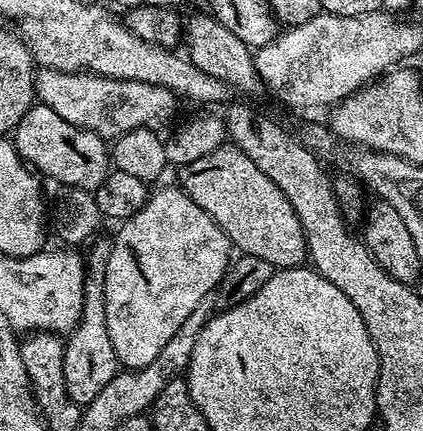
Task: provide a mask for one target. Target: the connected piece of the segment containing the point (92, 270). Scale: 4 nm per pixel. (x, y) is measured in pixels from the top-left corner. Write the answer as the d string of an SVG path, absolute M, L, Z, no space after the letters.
M111 239L91 241L92 249L86 252L86 271L84 274L84 305L80 315L80 323L67 333L64 345L64 361L62 375L66 380L66 394L74 398L74 402L87 406L98 398L98 393L106 387L106 382L114 378L118 371L114 346L110 346L110 334L106 327L106 302L104 287L106 286L106 262L110 262Z

